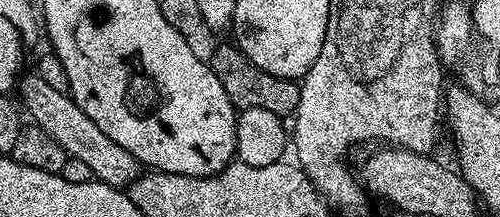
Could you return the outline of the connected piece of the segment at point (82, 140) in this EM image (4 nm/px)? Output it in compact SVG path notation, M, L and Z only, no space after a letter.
M37 72L28 73L20 81L20 105L25 116L30 116L29 120L33 124L48 131L48 135L52 135L52 139L56 139L56 143L64 147L67 157L75 157L87 164L95 181L103 181L120 190L125 190L132 184L140 175L138 160L128 151L124 151L120 143L108 139L108 135L104 135L104 131L100 131L100 127L96 127L96 123L92 123L92 119L88 119L84 111L80 111L80 107L70 97L69 92L61 93L56 91L56 87L48 87L48 83L44 83L44 79L39 77Z

